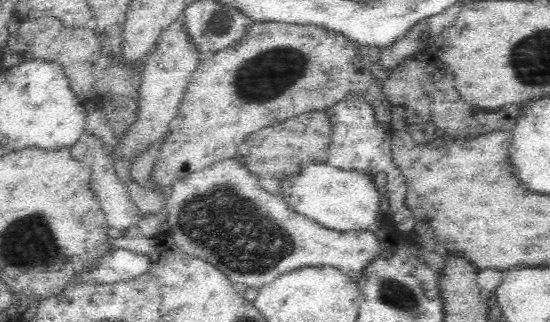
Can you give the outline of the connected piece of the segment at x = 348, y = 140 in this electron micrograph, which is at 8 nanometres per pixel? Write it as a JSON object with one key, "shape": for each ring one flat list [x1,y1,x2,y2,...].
{"shape":[[356,91,348,92,343,98,332,107,325,110,326,118,331,125,331,138,327,150,330,167,336,167,344,171,357,171,373,177,384,173,386,175,386,190,389,198,389,211,393,215,394,223,398,231,410,233,415,227,415,219,406,211,403,199,406,195,406,178,395,166,391,154,391,134,379,123,376,117,376,107]]}

